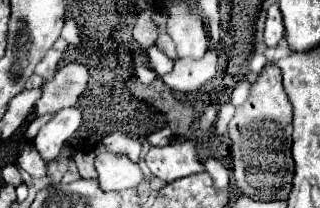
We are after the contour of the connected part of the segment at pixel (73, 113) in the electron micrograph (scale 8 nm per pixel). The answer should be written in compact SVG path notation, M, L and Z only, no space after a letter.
M77 108L59 110L35 136L33 144L39 150L45 162L51 162L59 156L63 144L75 134L81 124L81 112Z

